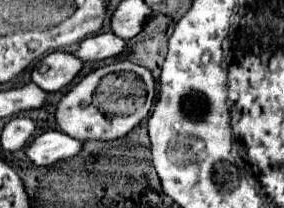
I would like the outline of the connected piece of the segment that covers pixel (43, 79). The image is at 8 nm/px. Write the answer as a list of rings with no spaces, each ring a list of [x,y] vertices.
[[[54,51],[46,55],[34,69],[32,69],[32,81],[42,87],[46,93],[56,93],[72,83],[72,79],[82,69],[82,61],[76,59],[72,53]]]

